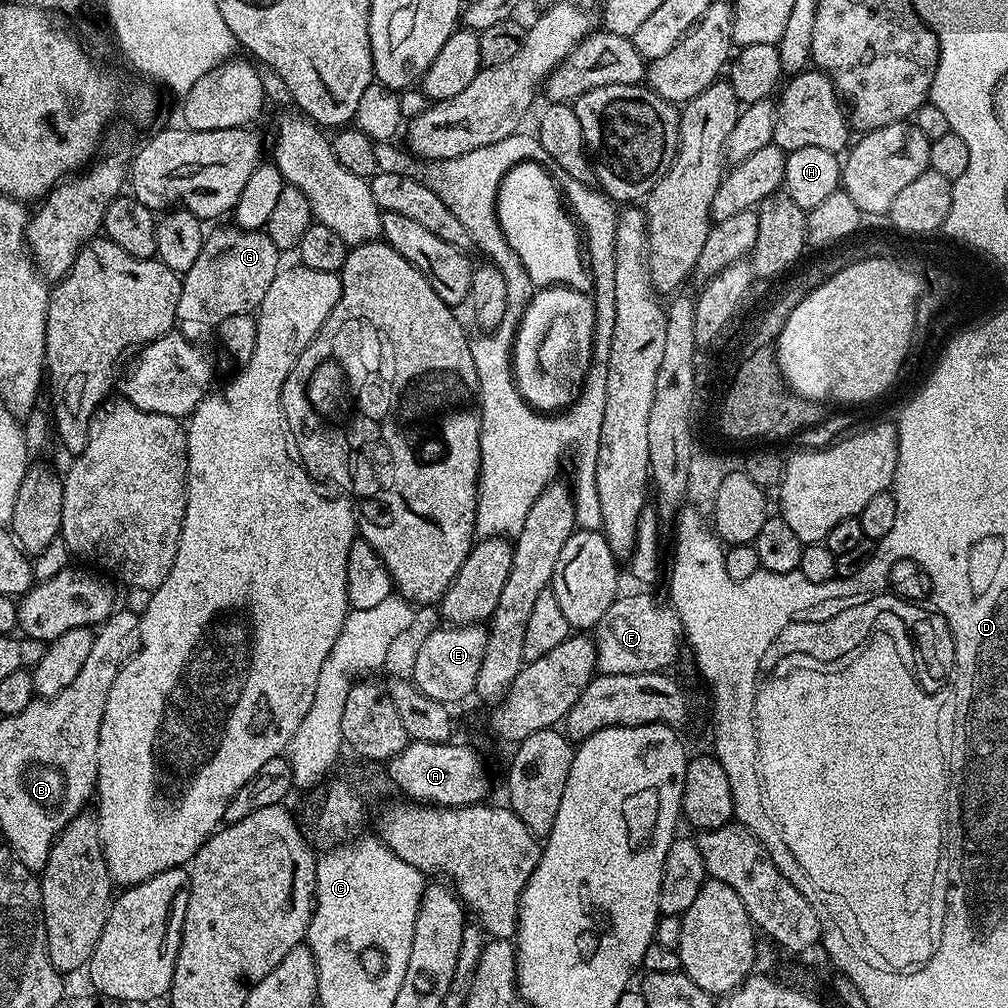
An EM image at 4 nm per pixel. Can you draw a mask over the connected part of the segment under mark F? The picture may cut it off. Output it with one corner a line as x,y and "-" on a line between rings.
636,592
633,596
617,595
594,629
597,673
638,674
671,669
680,644
682,648
682,629
676,609
664,604
644,592

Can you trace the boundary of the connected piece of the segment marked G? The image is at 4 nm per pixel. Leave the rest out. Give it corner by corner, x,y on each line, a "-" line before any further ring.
216,228
207,233
202,246
202,254
198,254
198,259
194,261
194,266
190,266
188,272
183,273
181,286
181,297
178,298
176,312
176,324
178,331
187,340
193,342
204,342
208,335
215,333
226,318
237,316
243,312
252,314
257,311
266,298
266,290
270,290
270,282
274,282
276,273
281,271
282,253
274,246
274,242
269,238
267,231
253,230
251,228

